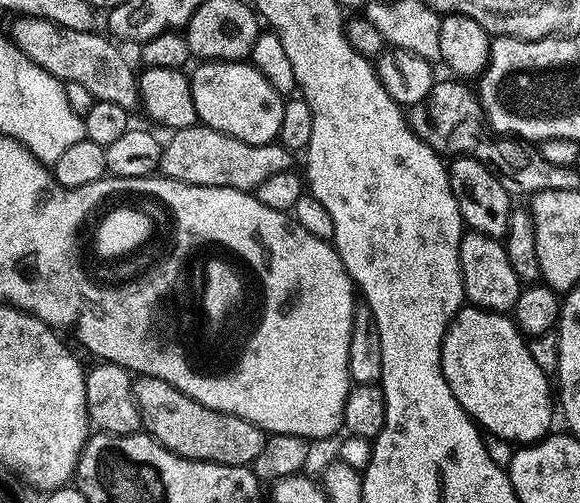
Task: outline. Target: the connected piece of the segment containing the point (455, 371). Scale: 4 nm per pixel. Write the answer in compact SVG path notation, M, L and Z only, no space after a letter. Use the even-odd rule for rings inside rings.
M466 304L449 322L441 344L441 370L459 403L489 437L498 437L518 446L532 445L550 436L555 413L555 397L551 392L551 377L535 363L529 341L512 316L493 313Z

